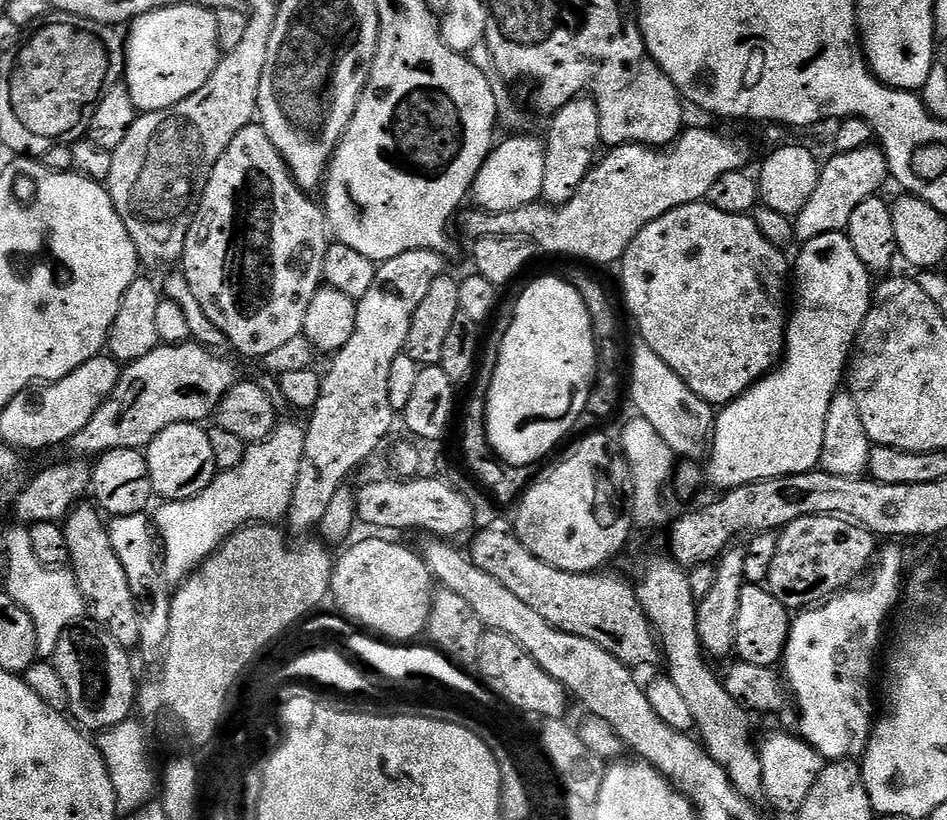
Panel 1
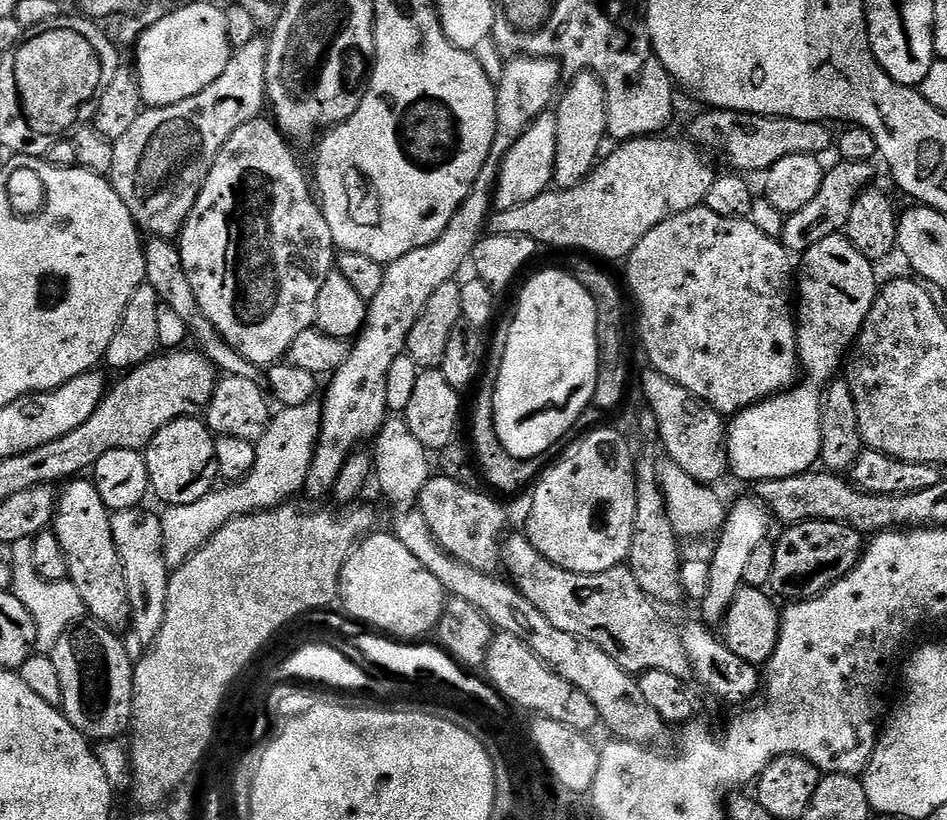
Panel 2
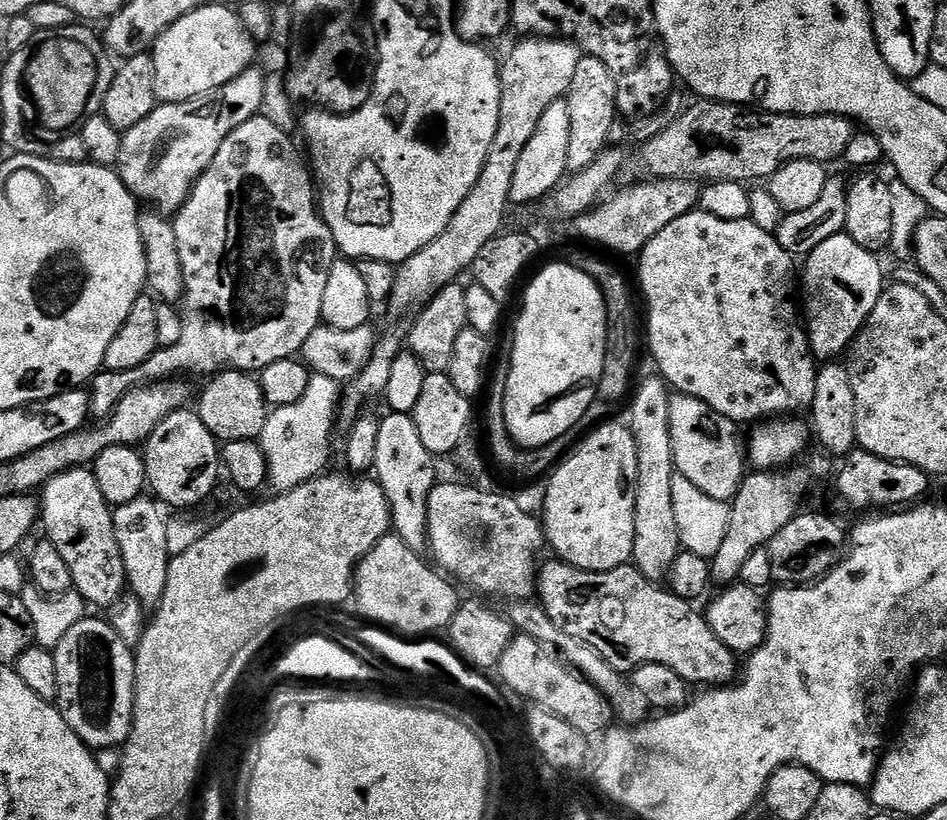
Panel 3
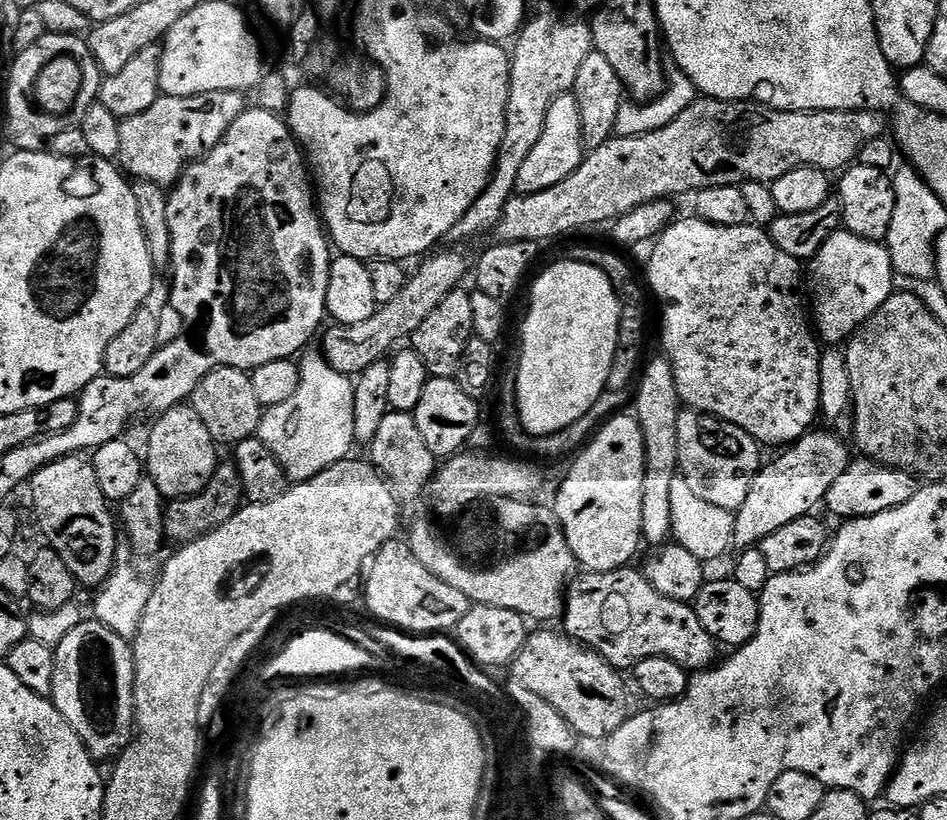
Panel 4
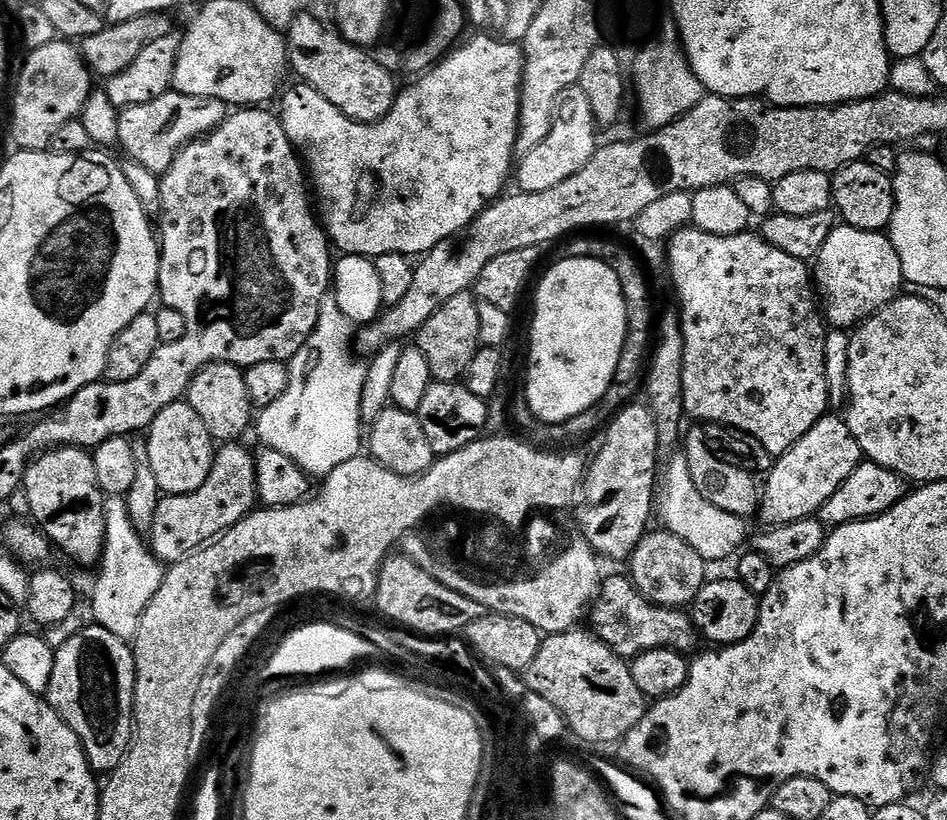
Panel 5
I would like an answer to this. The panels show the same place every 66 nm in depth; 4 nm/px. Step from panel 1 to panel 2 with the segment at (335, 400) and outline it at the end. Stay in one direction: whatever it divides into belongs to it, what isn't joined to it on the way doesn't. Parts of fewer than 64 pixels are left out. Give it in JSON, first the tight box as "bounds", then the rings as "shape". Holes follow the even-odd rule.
{"bounds":[302,56,562,496],"shape":[[[518,56],[509,59],[504,65],[502,74],[495,81],[496,85],[496,133],[492,149],[488,155],[488,160],[482,166],[470,194],[458,206],[454,218],[442,230],[442,234],[430,246],[422,246],[410,250],[410,254],[402,254],[402,258],[393,260],[387,265],[382,278],[382,286],[378,286],[378,294],[374,294],[372,300],[367,301],[366,311],[363,317],[363,327],[355,337],[354,343],[349,347],[348,357],[342,367],[331,373],[327,381],[328,393],[322,396],[322,407],[320,410],[320,439],[316,441],[316,449],[310,462],[310,470],[306,474],[302,487],[303,495],[308,496],[328,496],[331,493],[334,482],[338,474],[342,474],[342,466],[351,452],[357,451],[361,447],[363,440],[371,441],[384,421],[389,419],[390,413],[386,402],[386,374],[390,374],[390,366],[394,366],[394,358],[405,355],[408,347],[408,335],[418,322],[426,302],[430,302],[430,294],[438,290],[438,286],[451,284],[457,279],[460,267],[467,265],[472,259],[472,251],[481,236],[485,235],[490,224],[490,217],[494,211],[494,185],[496,176],[500,172],[500,163],[504,156],[522,138],[522,134],[532,125],[532,121],[541,116],[543,112],[549,111],[553,107],[558,96],[558,89],[561,87],[560,76],[562,68],[557,61],[548,60],[545,56]]]}

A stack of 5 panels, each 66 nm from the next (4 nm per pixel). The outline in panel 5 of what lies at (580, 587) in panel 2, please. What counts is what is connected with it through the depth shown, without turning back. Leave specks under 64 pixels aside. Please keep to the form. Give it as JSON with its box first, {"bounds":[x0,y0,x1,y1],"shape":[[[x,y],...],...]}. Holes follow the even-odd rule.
{"bounds":[590,575,698,662],"shape":[[[627,575],[612,576],[603,581],[590,608],[591,631],[614,654],[631,662],[646,650],[673,648],[676,652],[691,653],[698,633],[691,615],[679,608],[663,608],[650,602],[637,590]]]}

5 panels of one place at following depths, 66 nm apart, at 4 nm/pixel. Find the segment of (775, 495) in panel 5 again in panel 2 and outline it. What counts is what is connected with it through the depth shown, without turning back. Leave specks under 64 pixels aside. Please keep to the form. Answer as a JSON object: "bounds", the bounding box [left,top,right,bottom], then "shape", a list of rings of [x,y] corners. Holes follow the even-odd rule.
{"bounds":[699,498,770,626],"shape":[[[749,498],[740,500],[736,505],[729,507],[723,528],[715,537],[716,549],[708,560],[710,566],[710,590],[704,600],[699,601],[699,619],[708,626],[720,626],[724,623],[724,616],[730,610],[734,602],[734,594],[738,594],[740,588],[745,587],[744,575],[746,565],[750,562],[750,554],[754,554],[756,547],[765,543],[768,537],[768,520],[770,513],[759,500]]]}

